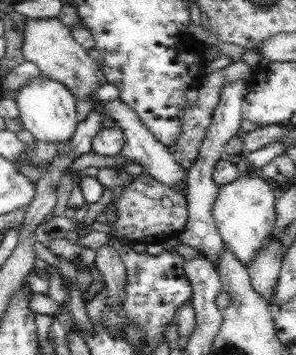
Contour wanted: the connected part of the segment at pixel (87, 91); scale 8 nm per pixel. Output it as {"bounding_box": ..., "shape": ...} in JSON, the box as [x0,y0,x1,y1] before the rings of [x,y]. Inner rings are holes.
{"bounding_box":[23,18,100,100],"shape":[[[27,18],[23,30],[23,57],[26,62],[33,62],[43,76],[65,84],[66,88],[75,95],[75,100],[91,96],[100,88],[98,63],[88,56],[87,49],[82,48],[76,41],[71,30],[64,26],[59,18]]]}

